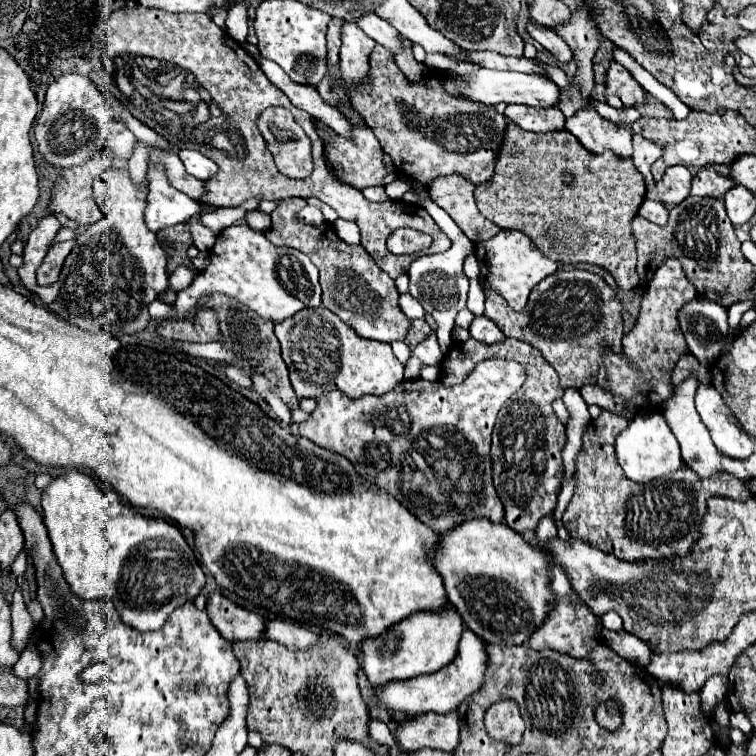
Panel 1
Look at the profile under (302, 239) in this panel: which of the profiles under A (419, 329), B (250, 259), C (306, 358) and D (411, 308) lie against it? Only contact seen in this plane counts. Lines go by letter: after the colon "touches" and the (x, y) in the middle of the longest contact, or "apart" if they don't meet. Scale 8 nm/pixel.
A: touches (407, 330)
B: touches (305, 255)
C: touches (351, 327)
D: touches (401, 309)

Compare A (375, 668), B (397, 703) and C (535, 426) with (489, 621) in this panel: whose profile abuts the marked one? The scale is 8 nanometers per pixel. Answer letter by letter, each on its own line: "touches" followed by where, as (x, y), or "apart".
A: touches (458, 614)
B: touches (476, 635)
C: touches (511, 528)

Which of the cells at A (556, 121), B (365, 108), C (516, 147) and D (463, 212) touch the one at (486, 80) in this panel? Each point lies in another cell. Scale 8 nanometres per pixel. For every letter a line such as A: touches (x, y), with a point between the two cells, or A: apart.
A: touches (531, 105)
B: touches (458, 96)
C: apart
D: apart

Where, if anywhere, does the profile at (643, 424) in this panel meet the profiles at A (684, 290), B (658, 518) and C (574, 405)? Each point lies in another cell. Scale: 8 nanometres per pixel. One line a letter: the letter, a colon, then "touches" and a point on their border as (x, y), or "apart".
A: touches (642, 410)
B: touches (622, 469)
C: apart

